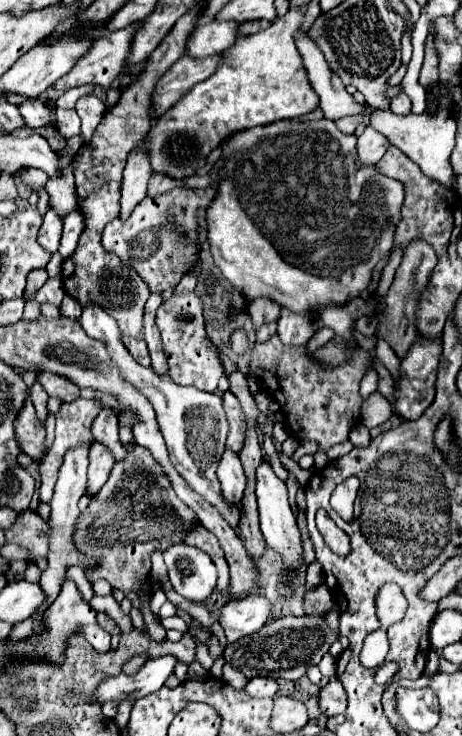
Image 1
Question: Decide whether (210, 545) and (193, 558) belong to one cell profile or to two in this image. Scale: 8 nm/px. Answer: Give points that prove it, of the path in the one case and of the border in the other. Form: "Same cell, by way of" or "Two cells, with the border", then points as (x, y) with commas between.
Two cells, with the border (184, 542), (187, 545), (198, 547), (211, 557), (218, 573), (216, 590)

